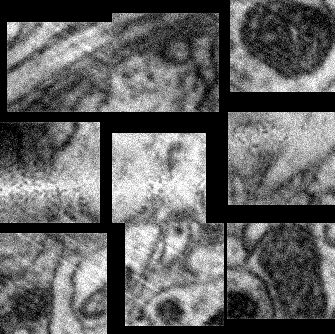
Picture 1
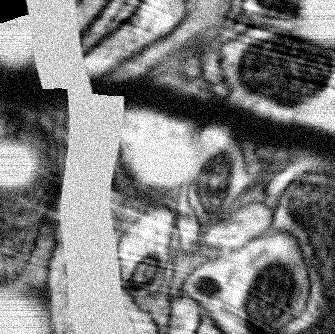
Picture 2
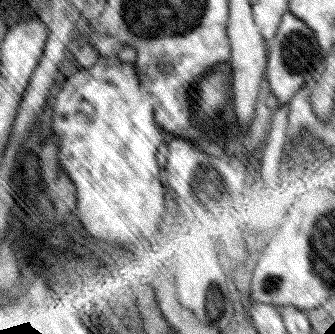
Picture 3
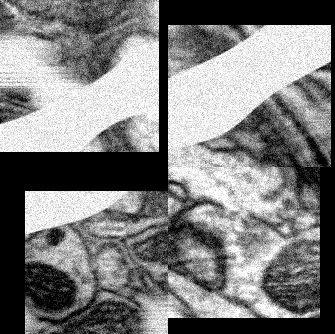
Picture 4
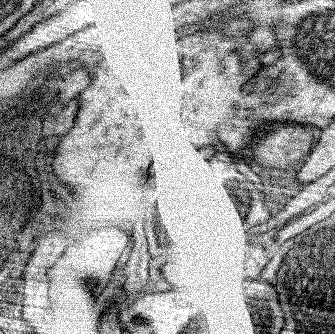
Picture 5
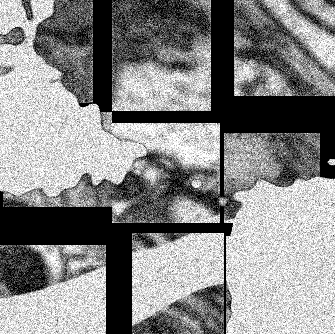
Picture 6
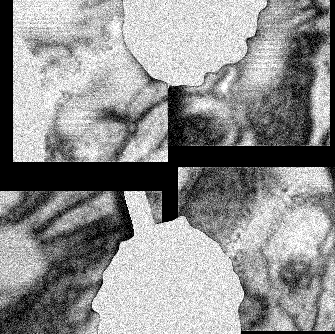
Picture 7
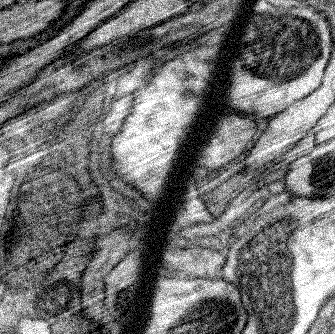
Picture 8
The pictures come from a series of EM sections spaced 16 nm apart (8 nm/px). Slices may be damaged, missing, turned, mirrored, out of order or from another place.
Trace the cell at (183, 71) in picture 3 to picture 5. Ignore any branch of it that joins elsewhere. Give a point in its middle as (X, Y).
(334, 59)

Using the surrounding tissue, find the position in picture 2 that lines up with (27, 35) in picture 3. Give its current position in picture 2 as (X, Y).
(168, 7)

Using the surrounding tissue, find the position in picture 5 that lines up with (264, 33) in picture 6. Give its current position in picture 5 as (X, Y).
(75, 53)

